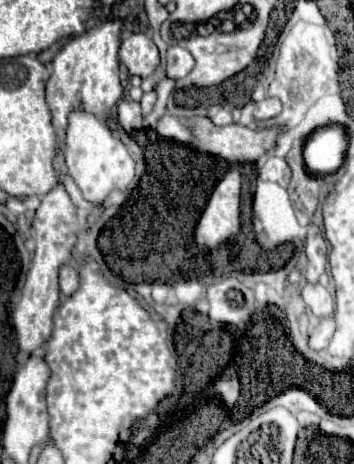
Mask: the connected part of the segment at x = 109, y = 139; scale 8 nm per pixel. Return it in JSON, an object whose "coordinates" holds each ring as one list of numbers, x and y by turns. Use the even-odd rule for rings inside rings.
{"coordinates":[[74,109,68,115,68,127,64,137,64,159,68,175,74,179,84,199,100,205,118,187,128,187,134,179,136,163,124,143,116,139,110,127,100,119,100,115,88,113,84,109]]}

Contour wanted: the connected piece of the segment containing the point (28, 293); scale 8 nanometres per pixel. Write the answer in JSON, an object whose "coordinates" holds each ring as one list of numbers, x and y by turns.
{"coordinates":[[64,187,52,189,48,195,42,197,40,207,36,209,34,221,32,221,36,251,32,259,32,267,26,277,24,295,12,309,14,329,18,337,20,347,20,359,28,359,36,353,52,335,52,315,60,303,60,289,58,289,58,269,70,259,70,249,76,243,76,233,80,231,80,223,76,219,76,207,72,205,68,193]]}

